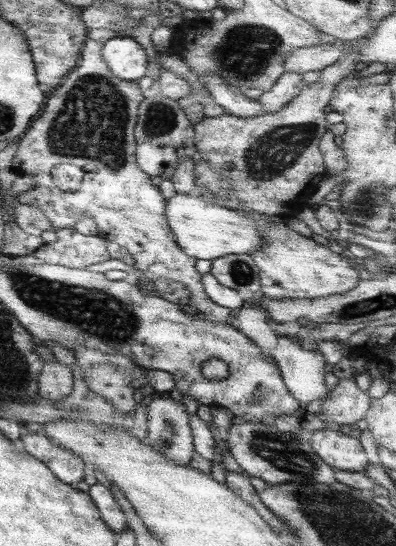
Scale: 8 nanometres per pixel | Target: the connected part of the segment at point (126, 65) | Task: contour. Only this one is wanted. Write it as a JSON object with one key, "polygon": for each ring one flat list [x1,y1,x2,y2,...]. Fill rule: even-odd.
{"polygon":[[110,38,103,44,101,51,109,71,123,81,135,83,148,72,145,49,133,38]]}

